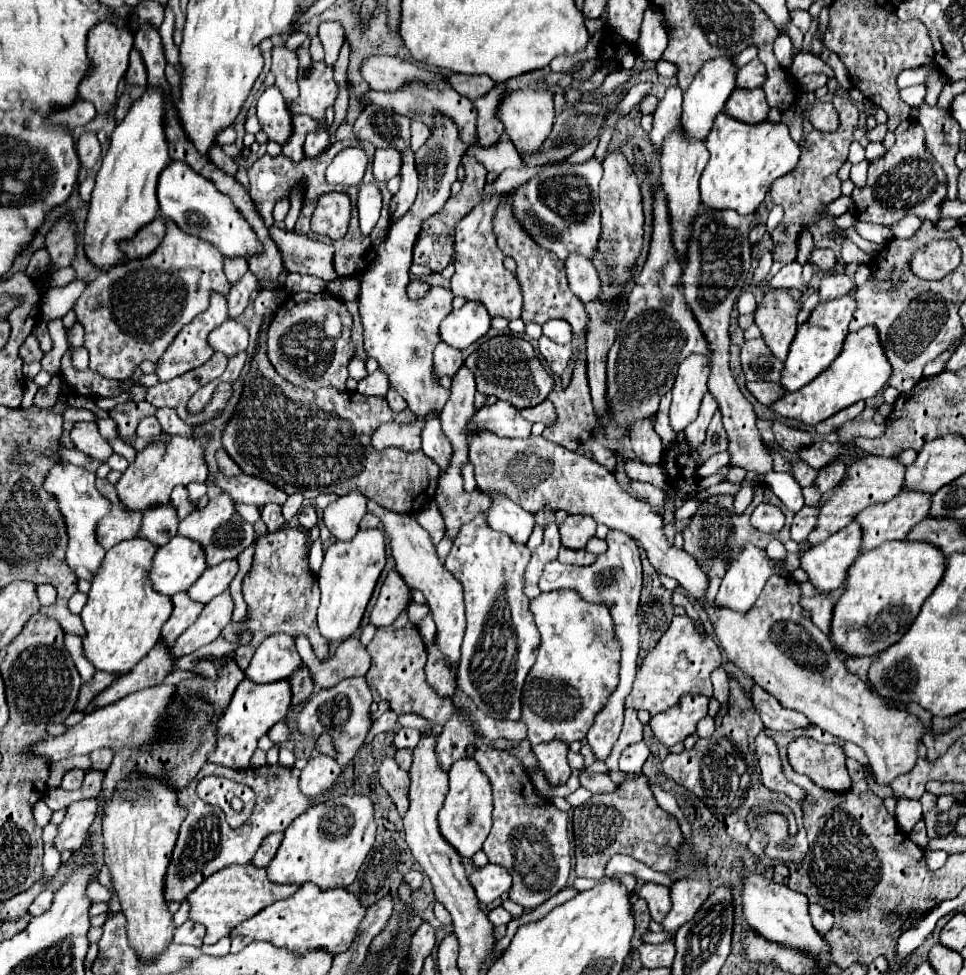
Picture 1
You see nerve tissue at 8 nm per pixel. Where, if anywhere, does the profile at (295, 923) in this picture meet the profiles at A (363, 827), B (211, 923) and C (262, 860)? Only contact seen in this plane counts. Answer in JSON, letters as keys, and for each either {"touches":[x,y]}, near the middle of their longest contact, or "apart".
{"A":{"touches":[322,888]},"B":{"touches":[271,903]},"C":"apart"}

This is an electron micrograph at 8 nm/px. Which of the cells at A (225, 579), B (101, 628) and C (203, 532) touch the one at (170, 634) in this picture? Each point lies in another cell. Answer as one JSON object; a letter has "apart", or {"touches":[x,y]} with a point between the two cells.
{"A":{"touches":[193,599]},"B":{"touches":[166,620]},"C":"apart"}

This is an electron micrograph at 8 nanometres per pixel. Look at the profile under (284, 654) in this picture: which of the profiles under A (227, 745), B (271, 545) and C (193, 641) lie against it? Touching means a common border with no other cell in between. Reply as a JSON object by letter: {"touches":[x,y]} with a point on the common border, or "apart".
{"A":{"touches":[265,683]},"B":{"touches":[264,639]},"C":"apart"}

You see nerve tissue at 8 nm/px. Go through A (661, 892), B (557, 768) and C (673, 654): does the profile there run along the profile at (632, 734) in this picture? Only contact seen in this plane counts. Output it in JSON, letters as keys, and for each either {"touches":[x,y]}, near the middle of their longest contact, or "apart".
{"A":"apart","B":"apart","C":{"touches":[631,707]}}

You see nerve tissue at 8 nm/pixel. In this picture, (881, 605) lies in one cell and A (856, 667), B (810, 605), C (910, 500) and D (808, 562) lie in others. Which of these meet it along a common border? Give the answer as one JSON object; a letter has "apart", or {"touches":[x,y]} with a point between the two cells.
{"A":{"touches":[859,656]},"B":{"touches":[831,617]},"C":{"touches":[882,543]},"D":{"touches":[848,569]}}

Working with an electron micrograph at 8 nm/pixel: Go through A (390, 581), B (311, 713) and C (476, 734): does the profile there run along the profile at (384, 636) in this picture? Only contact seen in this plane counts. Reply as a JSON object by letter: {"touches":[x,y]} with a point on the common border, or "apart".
{"A":{"touches":[393,621]},"B":{"touches":[367,683]},"C":{"touches":[452,714]}}

